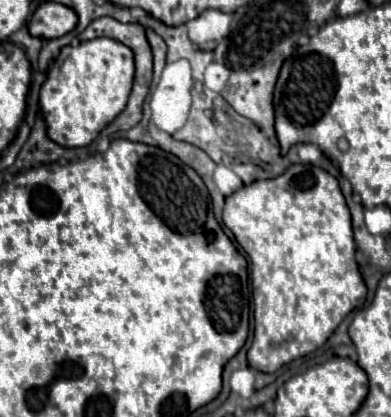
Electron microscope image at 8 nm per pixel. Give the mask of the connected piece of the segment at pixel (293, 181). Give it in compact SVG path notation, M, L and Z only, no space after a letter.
M294 164L274 180L242 186L226 198L224 226L250 256L254 290L254 340L248 350L252 370L272 374L284 364L318 350L338 324L366 302L366 284L354 260L356 244L352 238L350 212L338 188L338 180L318 166Z

